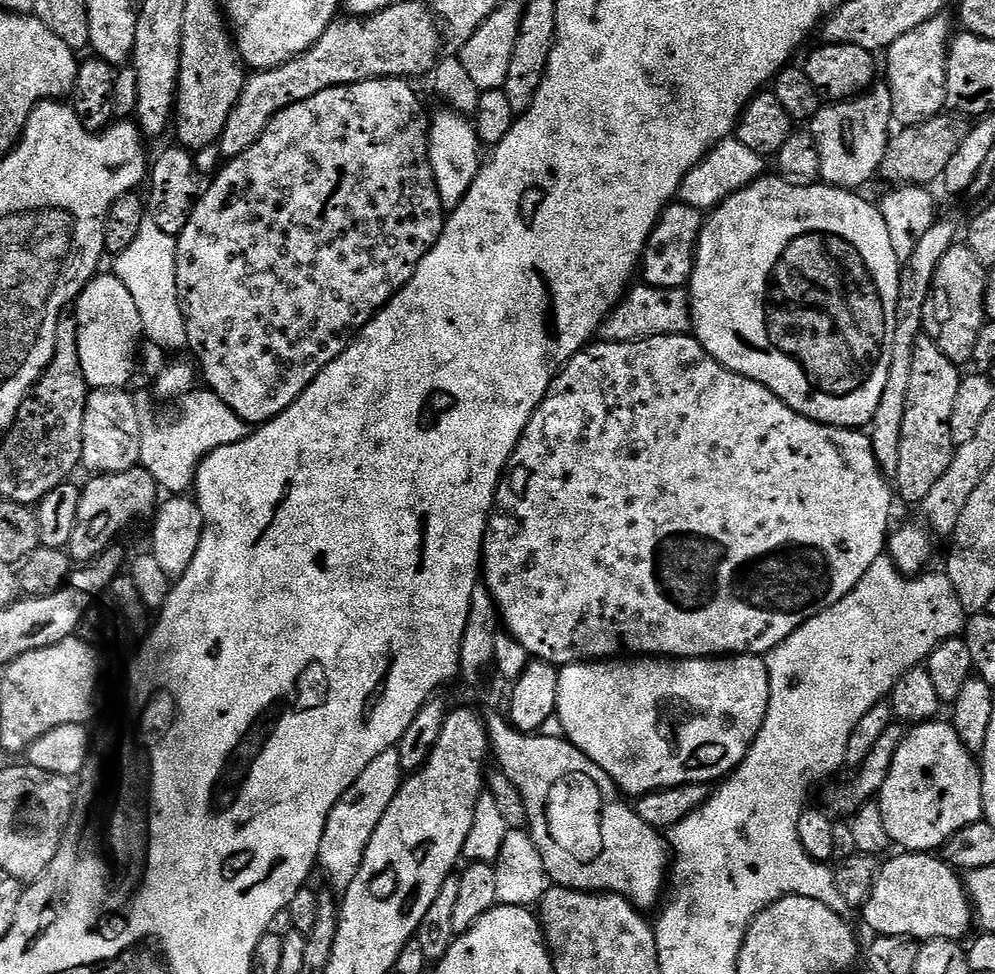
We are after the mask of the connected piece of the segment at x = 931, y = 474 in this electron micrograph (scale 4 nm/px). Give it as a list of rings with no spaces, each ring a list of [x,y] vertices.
[[[921,334],[914,342],[914,358],[910,362],[910,394],[906,394],[906,418],[902,418],[902,451],[898,470],[894,477],[894,492],[908,504],[923,505],[926,494],[938,483],[938,478],[946,474],[950,467],[954,445],[950,434],[950,414],[954,414],[954,401],[962,379],[961,369],[926,334]]]

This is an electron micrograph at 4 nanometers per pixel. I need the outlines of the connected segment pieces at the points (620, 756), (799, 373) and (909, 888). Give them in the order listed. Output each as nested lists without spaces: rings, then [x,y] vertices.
[[[758,656],[609,658],[566,664],[559,673],[555,716],[562,722],[564,736],[632,798],[658,788],[723,781],[746,758],[770,706],[768,666]]]
[[[765,174],[750,186],[730,194],[730,198],[711,209],[704,221],[692,261],[692,332],[719,364],[766,386],[798,414],[835,428],[860,430],[871,425],[874,410],[878,410],[878,402],[882,402],[882,390],[886,390],[886,378],[890,374],[894,350],[901,267],[902,263],[895,257],[893,243],[890,242],[890,230],[883,220],[881,209],[875,203],[872,205],[870,201],[863,200],[860,194],[846,188],[834,188],[823,182],[814,186],[790,186],[790,182],[786,182],[778,174]]]
[[[936,854],[900,855],[904,856],[885,859],[880,864],[874,890],[862,909],[864,920],[873,928],[873,933],[876,936],[910,936],[921,942],[938,938],[963,941],[973,931],[974,913],[961,873]]]

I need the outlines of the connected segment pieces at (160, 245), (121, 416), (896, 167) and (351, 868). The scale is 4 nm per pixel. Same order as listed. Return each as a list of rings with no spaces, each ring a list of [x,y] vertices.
[[[146,216],[142,222],[141,232],[129,249],[124,250],[123,254],[116,257],[115,275],[122,281],[123,285],[130,290],[130,294],[137,303],[139,317],[142,318],[145,337],[156,345],[162,345],[167,351],[184,350],[188,345],[188,335],[184,315],[181,312],[180,299],[178,298],[177,288],[177,246],[173,236],[163,233],[154,220]]]
[[[97,388],[89,391],[86,414],[82,418],[82,464],[85,469],[89,468],[89,473],[125,472],[139,465],[142,440],[132,432],[140,428],[140,408],[130,393],[122,388]]]
[[[941,114],[918,125],[901,127],[888,141],[886,154],[882,158],[882,166],[880,167],[879,175],[881,177],[885,176],[890,182],[889,185],[892,186],[932,186],[935,180],[937,183],[937,181],[943,177],[946,165],[950,163],[951,156],[958,154],[958,146],[962,146],[962,142],[966,142],[966,134],[968,133],[969,127],[969,121],[959,114]]]
[[[395,748],[386,750],[382,754],[378,754],[378,758],[374,758],[374,762],[370,762],[370,766],[366,766],[366,770],[362,770],[362,774],[358,774],[354,786],[350,786],[350,790],[346,790],[346,794],[342,794],[342,798],[336,803],[334,810],[330,810],[330,818],[326,822],[326,830],[322,834],[318,868],[319,871],[324,871],[325,878],[329,880],[325,881],[333,889],[343,890],[350,886],[350,882],[354,882],[354,874],[358,874],[358,866],[362,866],[366,846],[370,846],[370,838],[374,838],[374,830],[378,830],[378,822],[382,822],[382,814],[386,814],[386,810],[390,810],[390,802],[394,802],[394,794],[398,794],[404,775]]]

